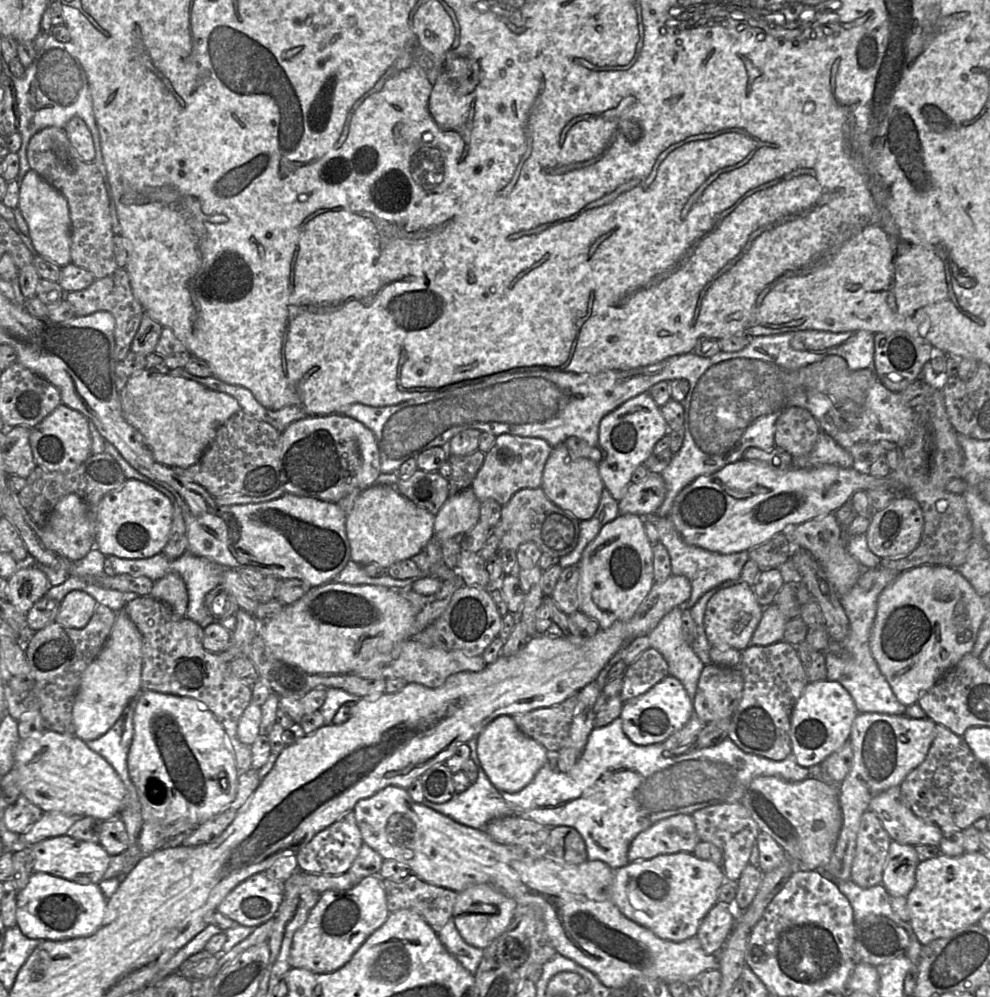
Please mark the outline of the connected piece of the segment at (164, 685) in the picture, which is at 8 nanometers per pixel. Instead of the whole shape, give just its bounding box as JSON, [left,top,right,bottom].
[124,596,252,773]

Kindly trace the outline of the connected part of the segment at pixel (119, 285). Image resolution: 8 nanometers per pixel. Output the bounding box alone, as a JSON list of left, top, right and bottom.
[65,267,144,362]

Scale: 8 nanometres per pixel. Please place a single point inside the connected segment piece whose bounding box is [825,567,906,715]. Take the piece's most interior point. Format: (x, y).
(859, 674)

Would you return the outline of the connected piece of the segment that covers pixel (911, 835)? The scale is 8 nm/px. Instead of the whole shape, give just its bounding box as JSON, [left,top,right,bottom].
[869,786,943,846]

